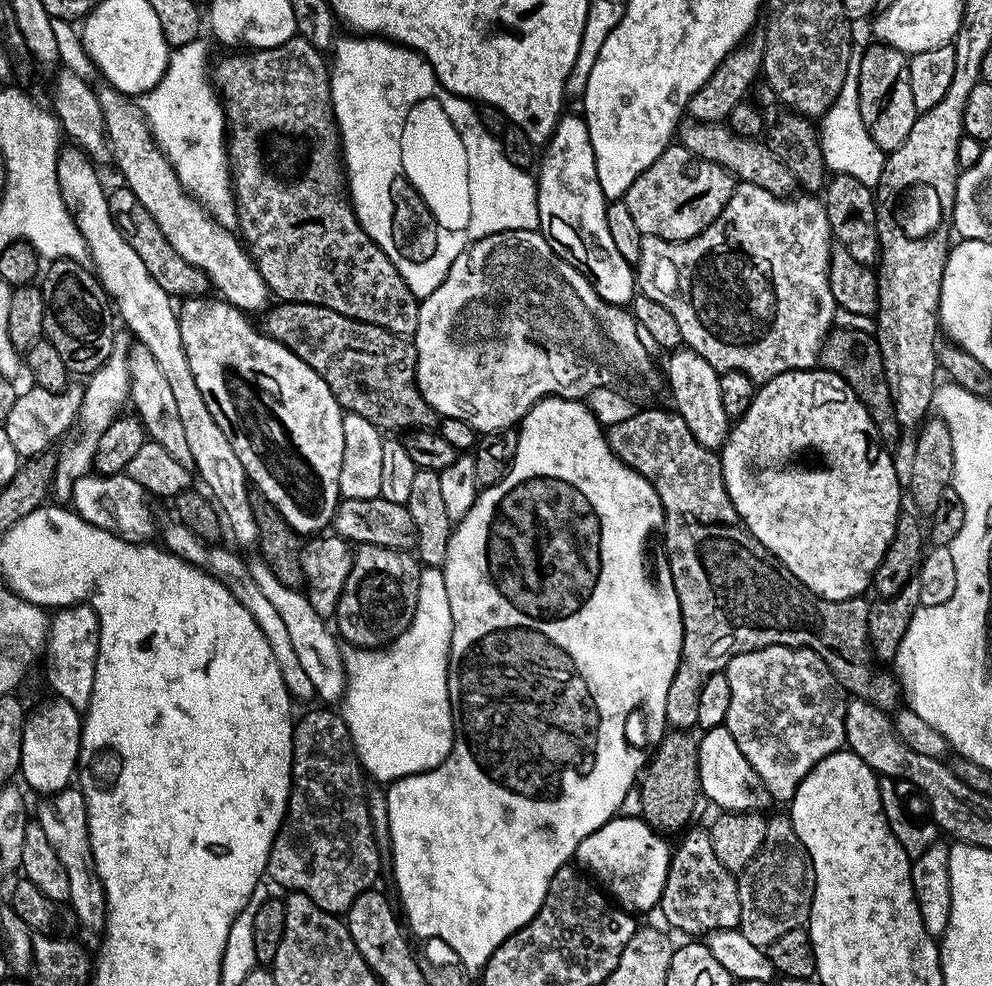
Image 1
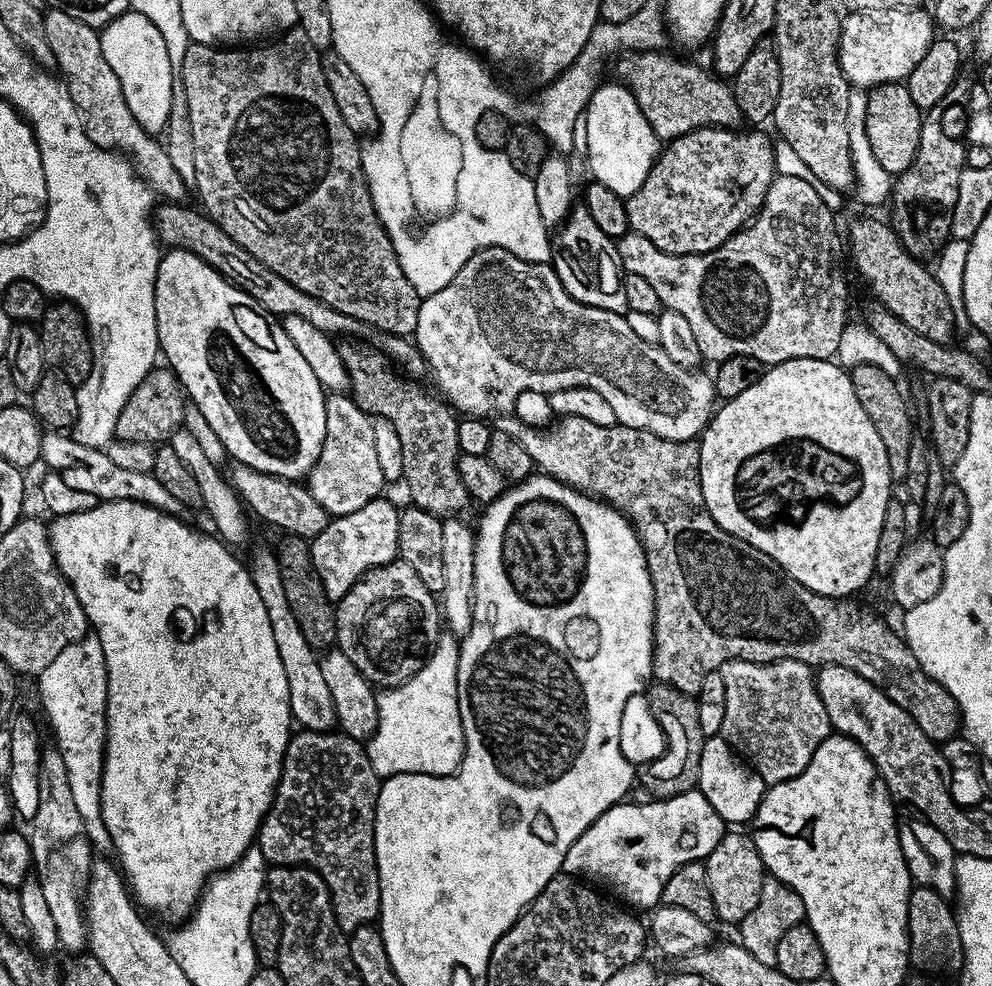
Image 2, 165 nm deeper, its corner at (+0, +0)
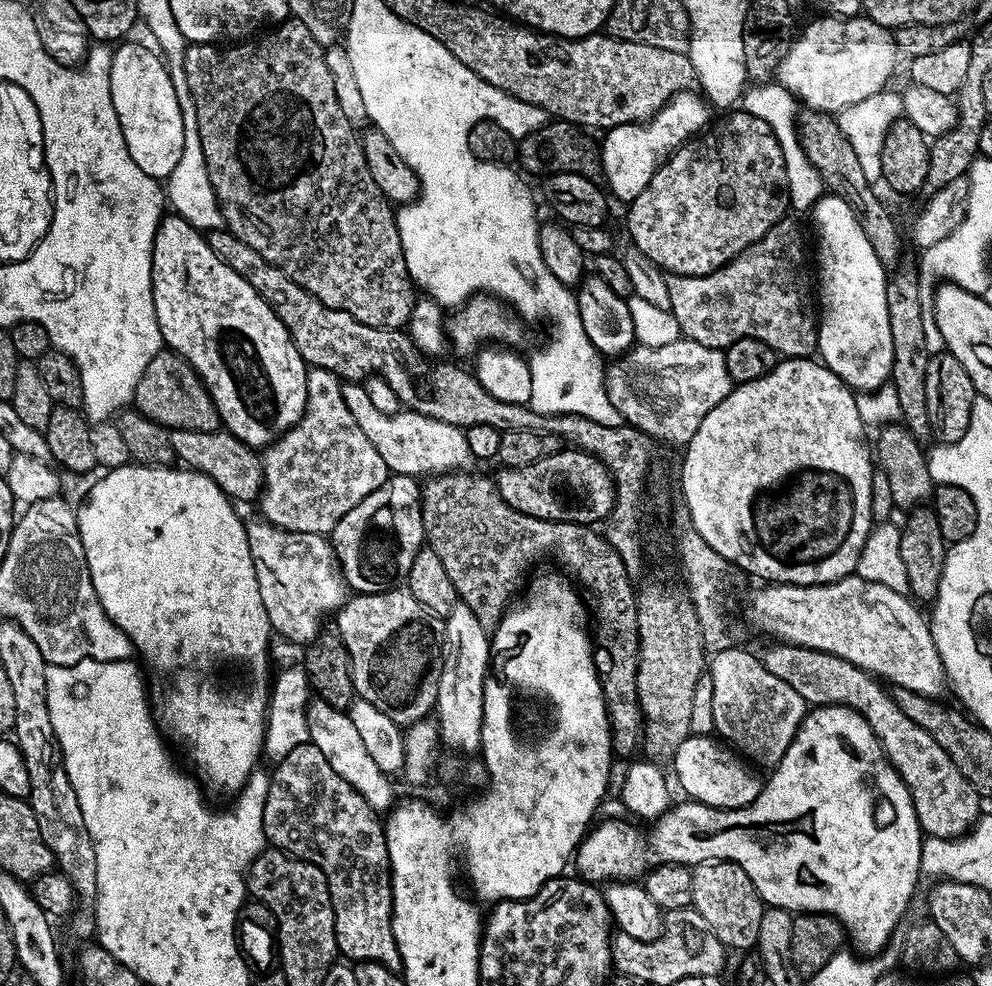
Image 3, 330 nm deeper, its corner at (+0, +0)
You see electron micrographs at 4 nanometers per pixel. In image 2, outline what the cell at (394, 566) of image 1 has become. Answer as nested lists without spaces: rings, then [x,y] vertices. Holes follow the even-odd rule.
[[[399,558],[390,561],[389,564],[383,564],[377,568],[371,568],[366,574],[362,574],[358,578],[358,582],[354,582],[354,586],[345,594],[335,605],[336,609],[336,644],[339,651],[346,654],[346,658],[350,658],[350,662],[354,662],[354,666],[358,666],[358,670],[372,683],[377,689],[397,688],[399,684],[404,684],[414,674],[418,674],[418,670],[422,670],[422,666],[428,661],[428,657],[432,655],[436,644],[440,641],[442,631],[442,608],[438,603],[437,597],[426,586],[426,582],[422,582],[422,578],[418,578],[418,574],[414,574],[414,569],[406,563],[405,560]]]

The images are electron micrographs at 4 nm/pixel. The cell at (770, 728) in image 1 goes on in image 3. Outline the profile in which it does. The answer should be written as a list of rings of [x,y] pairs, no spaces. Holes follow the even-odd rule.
[[[739,646],[721,648],[713,656],[716,657],[710,660],[713,678],[710,713],[715,735],[721,741],[729,740],[724,742],[753,765],[761,764],[767,770],[775,769],[782,762],[790,742],[794,742],[794,734],[804,720],[806,705],[802,694],[798,694],[794,686],[782,682],[778,674],[770,674],[759,655],[751,656]]]

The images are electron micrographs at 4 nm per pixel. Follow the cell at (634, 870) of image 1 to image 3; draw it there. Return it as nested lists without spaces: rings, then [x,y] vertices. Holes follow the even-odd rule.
[[[821,704],[819,706],[813,707],[811,710],[805,711],[804,720],[798,726],[798,730],[794,734],[794,742],[790,742],[790,746],[786,750],[786,754],[782,758],[782,762],[776,765],[774,771],[771,773],[772,776],[767,781],[766,779],[763,781],[762,787],[760,789],[760,793],[758,794],[758,798],[755,800],[752,805],[746,808],[729,808],[727,810],[723,808],[711,808],[708,804],[697,804],[695,802],[684,802],[688,804],[680,804],[675,808],[675,806],[669,807],[663,815],[659,817],[652,825],[652,833],[648,836],[648,848],[644,845],[644,840],[640,837],[640,832],[636,828],[631,828],[630,825],[627,824],[624,820],[604,820],[600,825],[597,823],[595,827],[591,829],[585,835],[584,839],[581,840],[579,848],[576,849],[574,853],[574,868],[576,864],[575,871],[579,873],[583,879],[589,882],[601,882],[600,880],[604,880],[609,876],[608,879],[604,881],[612,881],[612,882],[632,882],[637,878],[643,877],[645,873],[649,871],[650,863],[648,864],[648,859],[653,856],[653,861],[659,862],[661,864],[682,864],[685,866],[695,866],[698,864],[704,863],[705,860],[729,860],[730,863],[738,865],[742,870],[746,870],[746,874],[750,878],[750,882],[756,888],[756,893],[760,896],[761,900],[765,902],[778,902],[779,907],[787,908],[789,912],[793,914],[803,914],[805,912],[825,912],[827,916],[832,916],[835,920],[840,921],[844,926],[844,931],[846,933],[847,939],[852,940],[851,947],[855,949],[857,953],[860,954],[879,954],[884,951],[885,948],[888,947],[890,941],[893,939],[892,931],[895,930],[896,927],[900,924],[900,919],[904,916],[904,911],[908,908],[908,903],[912,900],[912,895],[916,892],[916,883],[919,882],[920,878],[922,879],[922,871],[920,867],[920,855],[921,855],[921,843],[922,843],[922,833],[920,831],[920,823],[918,822],[918,818],[916,817],[916,811],[914,810],[914,802],[910,798],[910,790],[908,787],[904,785],[902,782],[902,778],[896,773],[894,770],[894,766],[892,763],[888,761],[886,758],[886,754],[882,750],[882,746],[878,742],[878,738],[874,734],[874,730],[870,730],[870,726],[866,722],[866,718],[862,718],[862,714],[858,714],[854,709],[847,708],[845,704]]]

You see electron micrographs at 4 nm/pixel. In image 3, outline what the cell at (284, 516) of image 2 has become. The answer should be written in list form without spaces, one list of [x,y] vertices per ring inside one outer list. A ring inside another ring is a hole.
[[[177,428],[171,433],[172,454],[181,465],[193,472],[206,474],[228,495],[229,500],[255,501],[264,486],[264,466],[261,457],[248,444],[242,443],[237,436],[227,430],[200,432],[197,428],[186,430]]]

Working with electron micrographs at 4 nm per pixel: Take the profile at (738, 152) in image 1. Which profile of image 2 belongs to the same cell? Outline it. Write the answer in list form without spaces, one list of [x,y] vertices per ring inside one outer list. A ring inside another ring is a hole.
[[[664,50],[630,52],[615,61],[616,72],[621,76],[617,77],[634,94],[656,137],[661,142],[667,142],[699,128],[739,129],[742,117],[731,83],[713,74],[707,67],[699,68],[688,60],[679,60],[667,54]]]

